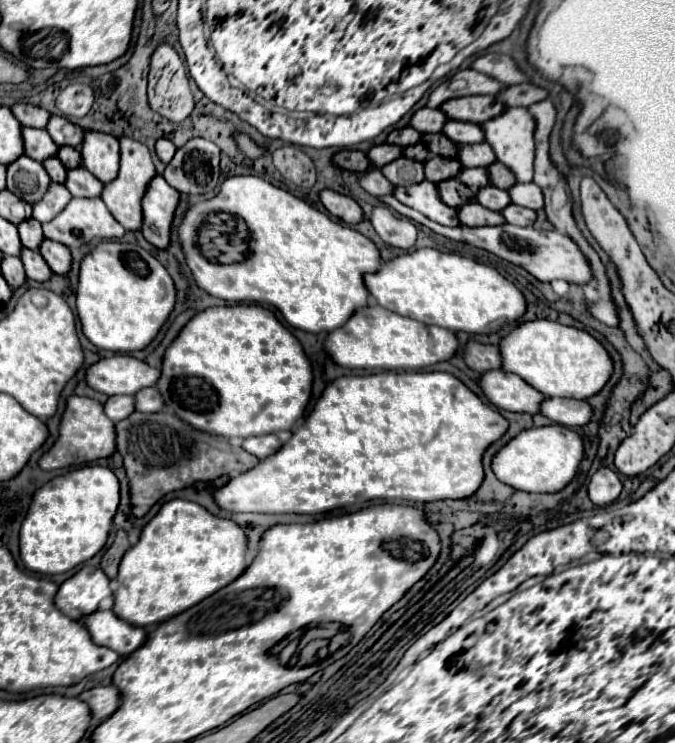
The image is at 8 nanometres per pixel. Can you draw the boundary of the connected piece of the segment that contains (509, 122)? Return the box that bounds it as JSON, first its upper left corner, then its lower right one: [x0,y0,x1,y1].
[482,107,536,183]

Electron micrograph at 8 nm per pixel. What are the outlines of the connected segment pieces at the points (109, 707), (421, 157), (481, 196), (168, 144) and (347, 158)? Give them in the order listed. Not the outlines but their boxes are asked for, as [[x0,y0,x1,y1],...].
[[80,685,120,719],[404,143,428,163],[476,185,512,211],[156,139,176,165],[334,149,372,173]]

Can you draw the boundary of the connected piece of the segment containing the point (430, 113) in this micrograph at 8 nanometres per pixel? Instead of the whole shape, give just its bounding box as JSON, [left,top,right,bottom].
[410,107,448,133]

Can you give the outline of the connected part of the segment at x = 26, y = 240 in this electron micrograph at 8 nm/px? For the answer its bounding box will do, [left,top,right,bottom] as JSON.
[18,219,44,249]

